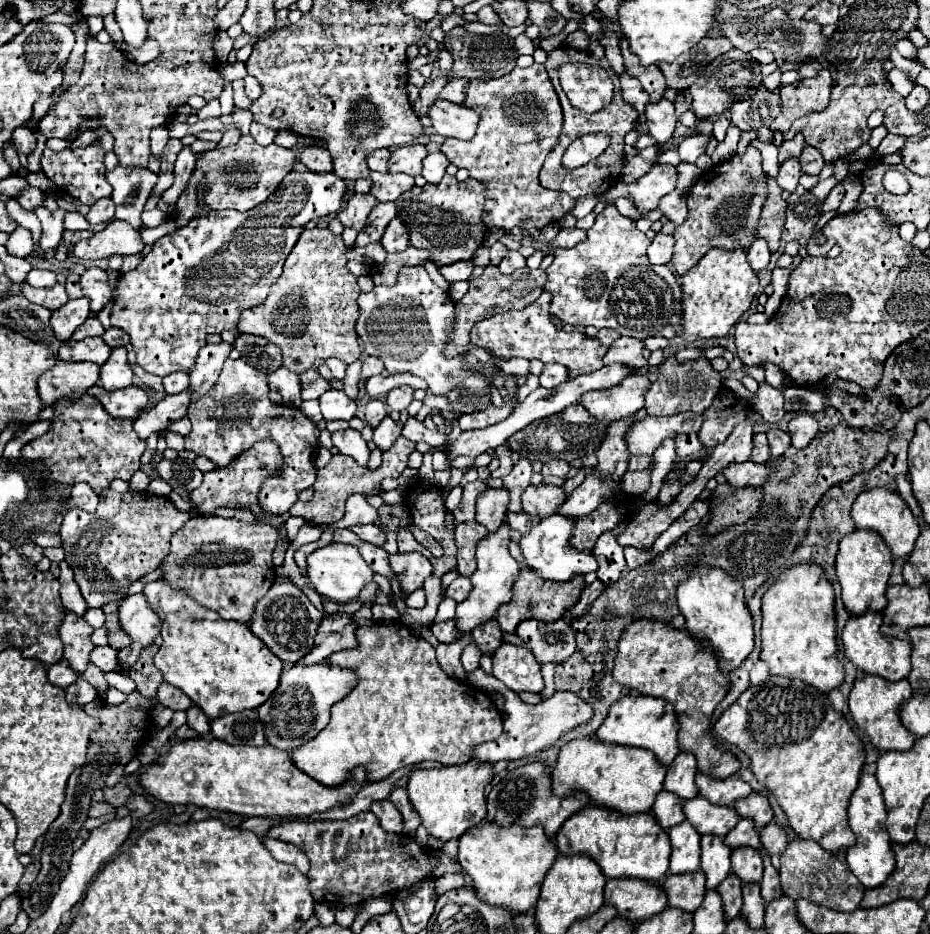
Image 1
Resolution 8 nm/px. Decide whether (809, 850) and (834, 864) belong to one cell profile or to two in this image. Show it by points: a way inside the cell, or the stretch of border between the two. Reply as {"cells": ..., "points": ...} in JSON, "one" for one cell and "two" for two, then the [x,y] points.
{"cells":"one","points":[[822,859]]}

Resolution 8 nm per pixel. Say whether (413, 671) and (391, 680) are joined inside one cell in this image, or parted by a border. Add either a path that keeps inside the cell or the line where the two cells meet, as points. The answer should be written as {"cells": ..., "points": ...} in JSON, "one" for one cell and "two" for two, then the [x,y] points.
{"cells":"one","points":[[401,675]]}

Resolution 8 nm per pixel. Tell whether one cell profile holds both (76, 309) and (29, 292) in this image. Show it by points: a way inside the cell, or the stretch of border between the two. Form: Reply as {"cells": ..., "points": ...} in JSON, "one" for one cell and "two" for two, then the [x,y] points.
{"cells":"two","points":[[52,313],[55,310],[60,310],[65,304],[68,304],[70,300]]}

